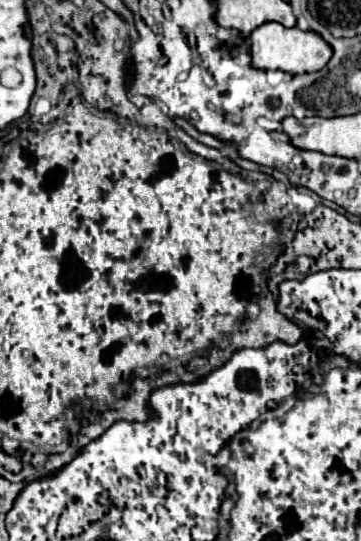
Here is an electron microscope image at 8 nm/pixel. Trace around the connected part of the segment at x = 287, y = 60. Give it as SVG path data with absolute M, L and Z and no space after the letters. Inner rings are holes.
M266 22L260 28L256 28L250 34L252 40L252 64L256 68L264 70L284 70L292 74L302 74L302 72L316 72L328 64L332 58L334 50L332 46L316 32L312 30L300 30L300 28L286 28L278 22Z

